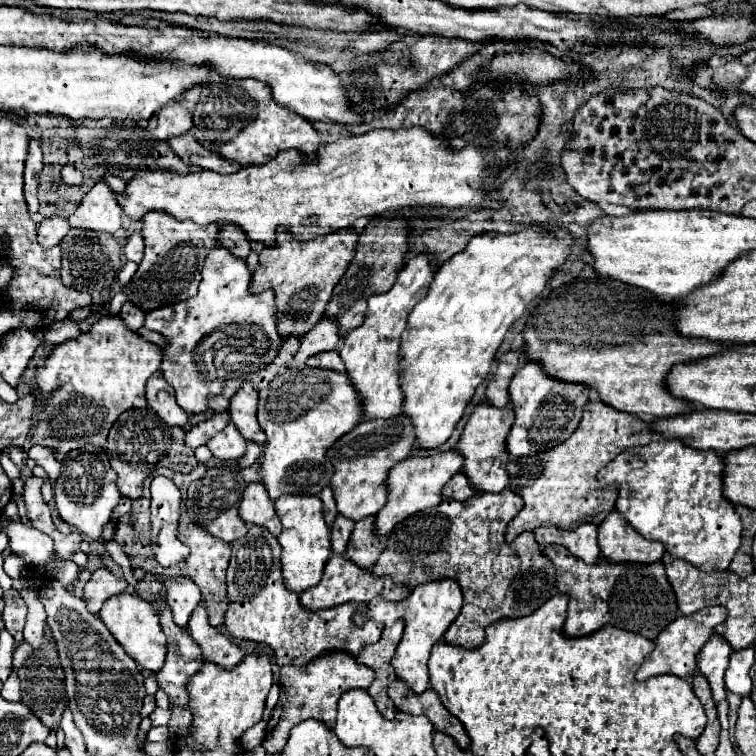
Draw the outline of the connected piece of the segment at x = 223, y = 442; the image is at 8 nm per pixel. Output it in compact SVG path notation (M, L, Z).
M232 424L208 440L206 446L218 460L238 460L246 452L246 440L240 436L240 432L236 432L236 428L232 428Z

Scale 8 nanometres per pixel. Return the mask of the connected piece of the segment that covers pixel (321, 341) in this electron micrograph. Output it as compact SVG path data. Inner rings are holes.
M322 320L312 332L308 332L308 336L302 338L300 342L300 348L294 356L294 362L298 366L302 366L306 362L306 358L310 356L316 356L320 352L330 352L330 350L340 350L340 344L342 344L342 338L338 336L336 332L336 326L330 324L332 320Z

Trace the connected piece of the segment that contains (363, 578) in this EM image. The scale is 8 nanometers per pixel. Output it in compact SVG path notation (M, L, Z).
M332 556L328 560L326 568L324 568L320 584L316 584L314 588L308 588L308 592L302 592L300 594L300 604L302 604L304 610L316 612L316 610L334 608L334 606L340 606L340 604L346 604L346 602L370 602L376 596L380 596L384 600L398 602L398 600L404 600L408 594L410 594L408 588L394 584L388 576L376 578L370 572L364 572L362 568L354 568L354 564L348 558Z

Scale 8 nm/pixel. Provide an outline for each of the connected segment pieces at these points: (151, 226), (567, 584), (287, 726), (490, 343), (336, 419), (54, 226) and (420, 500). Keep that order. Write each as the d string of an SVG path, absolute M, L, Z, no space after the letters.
M164 212L146 214L142 220L142 238L146 242L144 258L138 264L138 270L132 280L122 286L122 292L128 296L128 302L148 312L192 298L198 292L200 270L204 258L216 244L218 230L218 224L210 224L208 228L196 228L196 224L192 224L190 220L172 220L172 216L164 216Z
M552 544L544 548L556 568L556 588L560 594L568 596L568 616L564 622L564 636L580 638L588 636L604 626L616 626L654 640L660 630L670 624L680 612L676 606L676 596L666 580L666 570L662 562L656 564L610 564L600 560L594 566L576 560L566 548Z
M336 652L336 656L320 656L320 660L312 660L312 664L308 664L308 668L282 666L280 676L278 676L280 700L272 712L272 718L268 720L266 738L264 738L262 746L266 748L268 754L282 752L284 744L290 736L290 730L308 718L320 720L332 730L334 720L336 720L336 704L338 704L340 696L354 688L366 690L372 684L372 680L374 680L374 672L370 668L356 664L356 660L352 660L352 656L340 656L340 652Z
M528 226L516 234L482 234L474 236L466 250L446 260L434 274L428 294L408 314L406 330L400 342L400 388L404 392L402 412L412 420L418 448L440 448L454 432L464 408L472 400L476 386L488 376L494 354L504 340L506 330L522 316L528 302L532 302L548 278L566 262L572 238L562 228L556 234Z
M318 368L286 370L274 376L268 388L258 394L258 424L266 434L266 448L258 464L270 500L284 494L318 496L332 478L326 450L362 420L360 400L352 384L348 384L348 376Z
M44 218L42 224L38 226L38 244L44 248L52 248L58 246L62 242L62 238L68 234L70 224L66 218Z
M454 450L448 452L440 452L436 456L414 456L414 458L406 458L402 462L398 462L386 478L386 488L388 488L388 500L384 504L384 508L376 514L374 520L374 532L378 536L386 536L398 522L402 522L404 518L412 516L418 510L426 510L426 508L434 508L436 504L440 504L442 500L442 488L444 484L462 470L462 456Z

